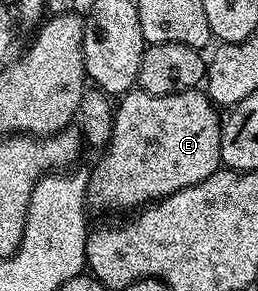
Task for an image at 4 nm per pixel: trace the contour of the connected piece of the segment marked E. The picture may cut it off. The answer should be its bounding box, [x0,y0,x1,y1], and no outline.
[85,87,223,211]

